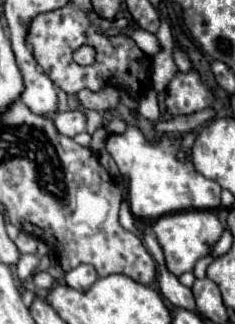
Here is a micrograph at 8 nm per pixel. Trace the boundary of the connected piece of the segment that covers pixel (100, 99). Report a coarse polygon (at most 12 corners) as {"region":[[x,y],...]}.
{"region":[[109,85],[97,93],[83,89],[77,99],[85,109],[113,113],[119,91]]}

